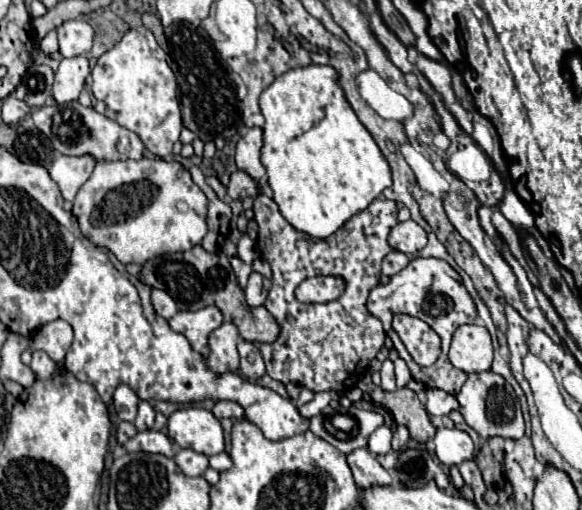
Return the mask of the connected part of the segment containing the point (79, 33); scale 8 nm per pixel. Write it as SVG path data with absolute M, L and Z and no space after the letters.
M71 19L57 27L59 53L63 57L77 57L91 51L93 27L83 19Z

